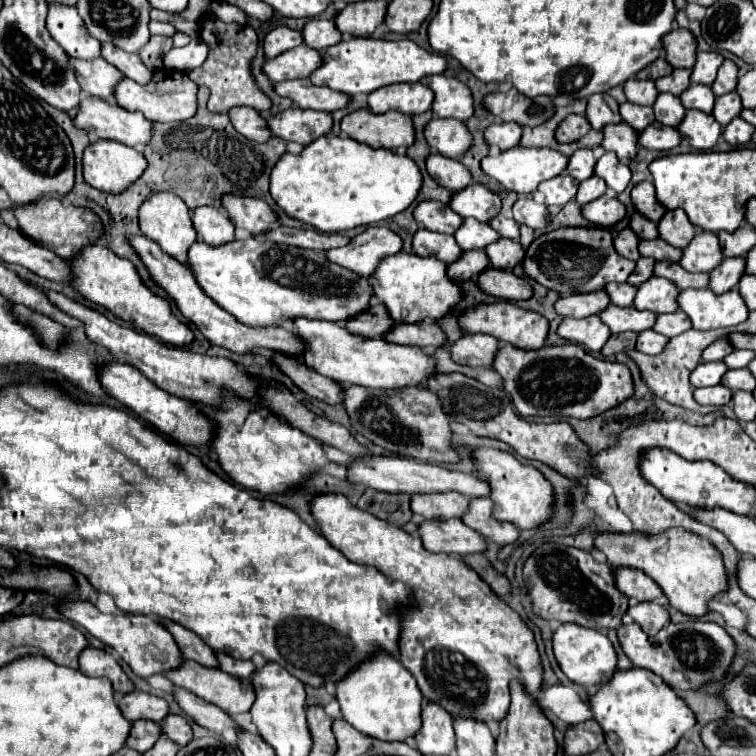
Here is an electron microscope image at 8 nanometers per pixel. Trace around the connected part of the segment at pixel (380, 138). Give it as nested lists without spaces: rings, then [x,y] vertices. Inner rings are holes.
[[[359,108],[347,114],[341,120],[341,130],[371,148],[399,148],[411,146],[415,132],[411,124],[411,116],[401,112],[385,112],[373,114],[369,108]]]

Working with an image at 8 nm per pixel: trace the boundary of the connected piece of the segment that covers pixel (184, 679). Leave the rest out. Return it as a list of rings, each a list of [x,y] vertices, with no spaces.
[[[181,660],[181,664],[173,670],[173,672],[165,672],[163,676],[167,676],[175,686],[181,686],[193,694],[197,694],[199,698],[219,706],[221,710],[225,710],[227,714],[241,714],[241,712],[249,712],[249,708],[253,706],[255,702],[255,690],[251,684],[245,682],[245,688],[243,688],[243,680],[241,678],[235,678],[219,668],[205,668],[201,664],[193,664],[193,660]]]

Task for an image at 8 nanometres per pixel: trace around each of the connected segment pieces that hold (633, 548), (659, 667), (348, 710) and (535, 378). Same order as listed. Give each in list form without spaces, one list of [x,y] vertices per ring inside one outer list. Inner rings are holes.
[[[669,528],[659,534],[623,534],[623,532],[601,532],[595,538],[595,546],[607,556],[607,562],[611,566],[629,566],[643,570],[647,576],[651,576],[663,590],[663,594],[669,598],[669,604],[677,610],[681,610],[687,616],[703,616],[707,614],[707,600],[719,594],[727,588],[725,568],[721,554],[715,550],[715,546],[701,538],[699,534],[685,530],[685,528]]]
[[[687,620],[679,624],[667,624],[653,638],[645,634],[639,628],[639,624],[629,624],[617,630],[617,638],[623,652],[633,662],[633,666],[655,672],[667,684],[679,690],[693,690],[693,688],[699,690],[705,682],[723,678],[735,654],[731,636],[719,624],[705,622],[705,620]],[[655,640],[659,642],[659,648],[653,646]]]
[[[373,652],[365,664],[357,664],[345,680],[337,680],[337,702],[343,718],[359,732],[379,740],[405,740],[421,726],[423,696],[413,676],[389,652]]]
[[[503,344],[497,350],[497,360],[491,368],[501,376],[505,392],[511,396],[521,416],[573,416],[591,418],[619,402],[627,400],[633,392],[631,372],[625,364],[599,360],[577,344],[543,346],[537,350],[519,350]],[[543,396],[543,408],[541,408]]]

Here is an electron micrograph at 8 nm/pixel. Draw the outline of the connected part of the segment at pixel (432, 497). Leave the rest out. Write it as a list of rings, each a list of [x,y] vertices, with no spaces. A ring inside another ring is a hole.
[[[429,492],[429,494],[411,496],[413,514],[427,520],[459,518],[467,510],[467,504],[469,498],[459,492]]]

